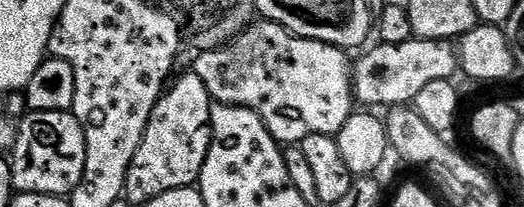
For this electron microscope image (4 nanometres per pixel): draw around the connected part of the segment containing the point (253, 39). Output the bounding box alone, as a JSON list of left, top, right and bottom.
[194,18,354,146]

